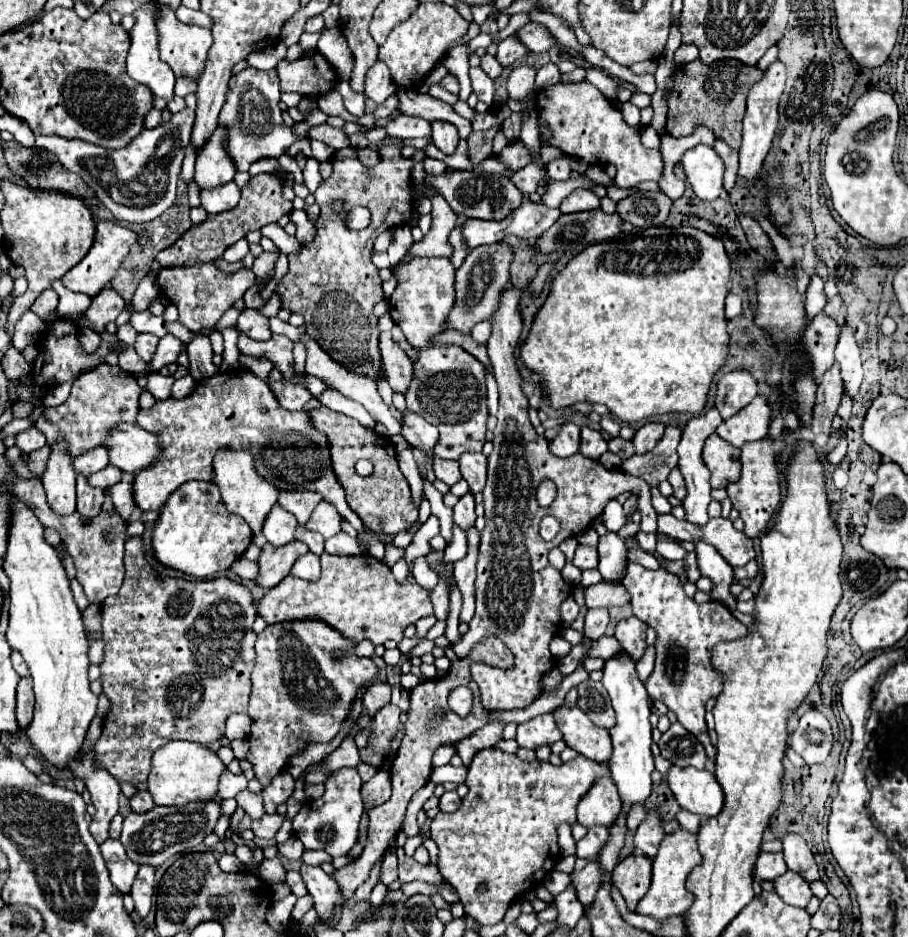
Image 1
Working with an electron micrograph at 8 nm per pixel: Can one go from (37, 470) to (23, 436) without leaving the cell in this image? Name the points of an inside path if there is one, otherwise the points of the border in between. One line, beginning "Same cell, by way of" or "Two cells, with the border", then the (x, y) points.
Two cells, with the border (28, 454), (30, 454), (32, 451), (37, 451), (38, 449), (45, 447), (47, 444)

